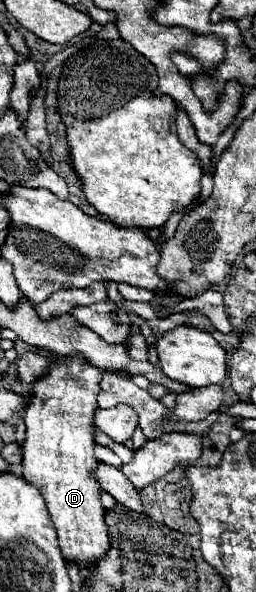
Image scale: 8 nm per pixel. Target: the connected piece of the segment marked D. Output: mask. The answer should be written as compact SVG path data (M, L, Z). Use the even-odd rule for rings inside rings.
M72 355L60 357L50 371L34 383L34 393L24 409L26 441L22 445L22 477L32 483L44 497L50 519L58 533L60 551L68 565L76 565L82 573L96 567L108 551L108 531L104 523L104 507L100 501L100 485L92 479L94 465L94 411L100 391L102 373L86 359Z

